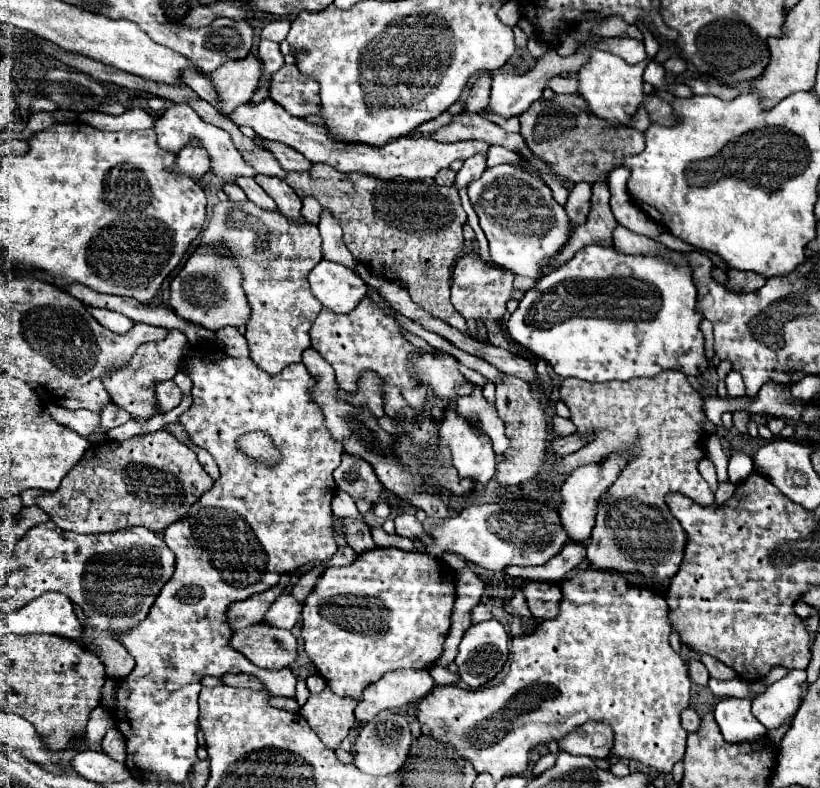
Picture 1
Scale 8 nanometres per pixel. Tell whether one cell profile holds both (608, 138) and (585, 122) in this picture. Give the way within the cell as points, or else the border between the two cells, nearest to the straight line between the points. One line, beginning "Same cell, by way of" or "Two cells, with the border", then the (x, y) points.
Same cell, by way of (593, 137)

